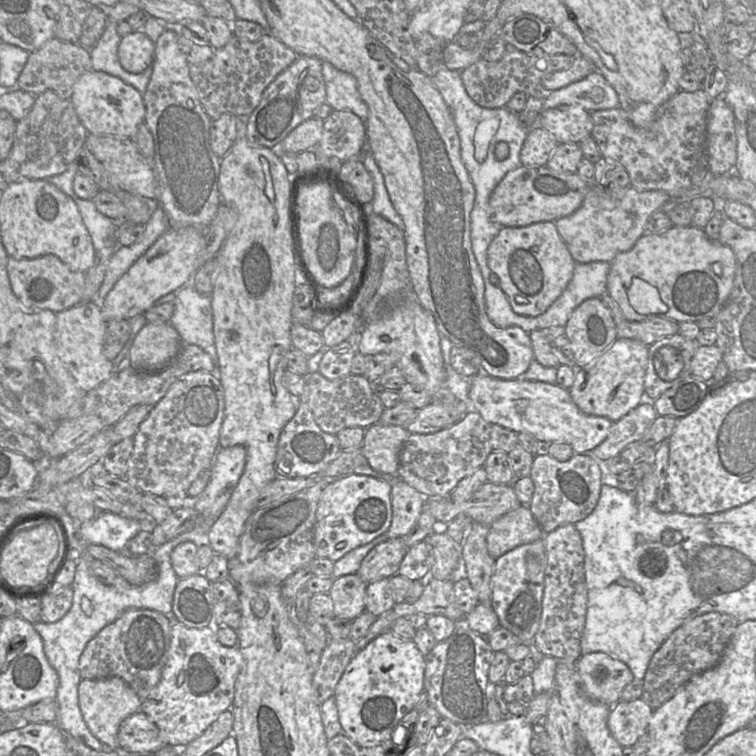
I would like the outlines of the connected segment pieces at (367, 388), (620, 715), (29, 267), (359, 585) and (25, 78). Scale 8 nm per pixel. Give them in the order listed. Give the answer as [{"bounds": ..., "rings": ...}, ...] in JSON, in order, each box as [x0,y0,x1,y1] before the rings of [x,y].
[{"bounds":[299,372,385,435],"rings":[[[312,372],[304,375],[303,381],[304,390],[299,396],[299,401],[301,404],[306,404],[308,406],[317,425],[325,433],[336,435],[339,431],[352,427],[361,427],[367,429],[368,427],[379,422],[380,417],[385,409],[377,395],[375,386],[372,385],[365,376],[349,374],[342,378],[329,380],[322,376],[319,372]]]},{"bounds":[608,701,653,747],"rings":[[[618,701],[608,716],[608,729],[622,747],[632,747],[640,736],[647,733],[653,709],[643,701]]]},{"bounds":[7,254,85,313],"rings":[[[53,254],[32,259],[8,257],[7,274],[14,295],[26,309],[59,313],[83,302],[85,273],[74,272]]]},{"bounds":[328,574,367,621],"rings":[[[357,574],[334,578],[328,592],[333,602],[334,616],[353,621],[364,612],[366,587],[367,583]]]},{"bounds":[16,37,92,100],"rings":[[[55,37],[48,40],[38,50],[29,53],[16,87],[34,96],[51,90],[59,98],[70,100],[75,82],[84,73],[92,70],[89,50],[80,44],[64,42]]]}]

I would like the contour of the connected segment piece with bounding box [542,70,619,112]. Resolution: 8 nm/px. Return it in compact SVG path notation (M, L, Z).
M593 70L582 80L546 93L542 111L559 105L580 106L593 112L618 107L619 98L601 72Z

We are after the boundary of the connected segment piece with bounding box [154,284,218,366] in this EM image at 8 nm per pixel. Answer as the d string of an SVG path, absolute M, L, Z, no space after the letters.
M188 284L177 292L159 298L154 305L169 302L174 302L174 312L169 322L178 332L182 343L200 347L217 366L210 296L199 294Z

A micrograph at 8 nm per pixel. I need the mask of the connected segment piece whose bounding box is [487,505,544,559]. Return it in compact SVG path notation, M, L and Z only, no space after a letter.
M521 505L490 526L487 549L489 554L497 559L517 546L532 543L543 536L544 532L535 520L529 505Z

